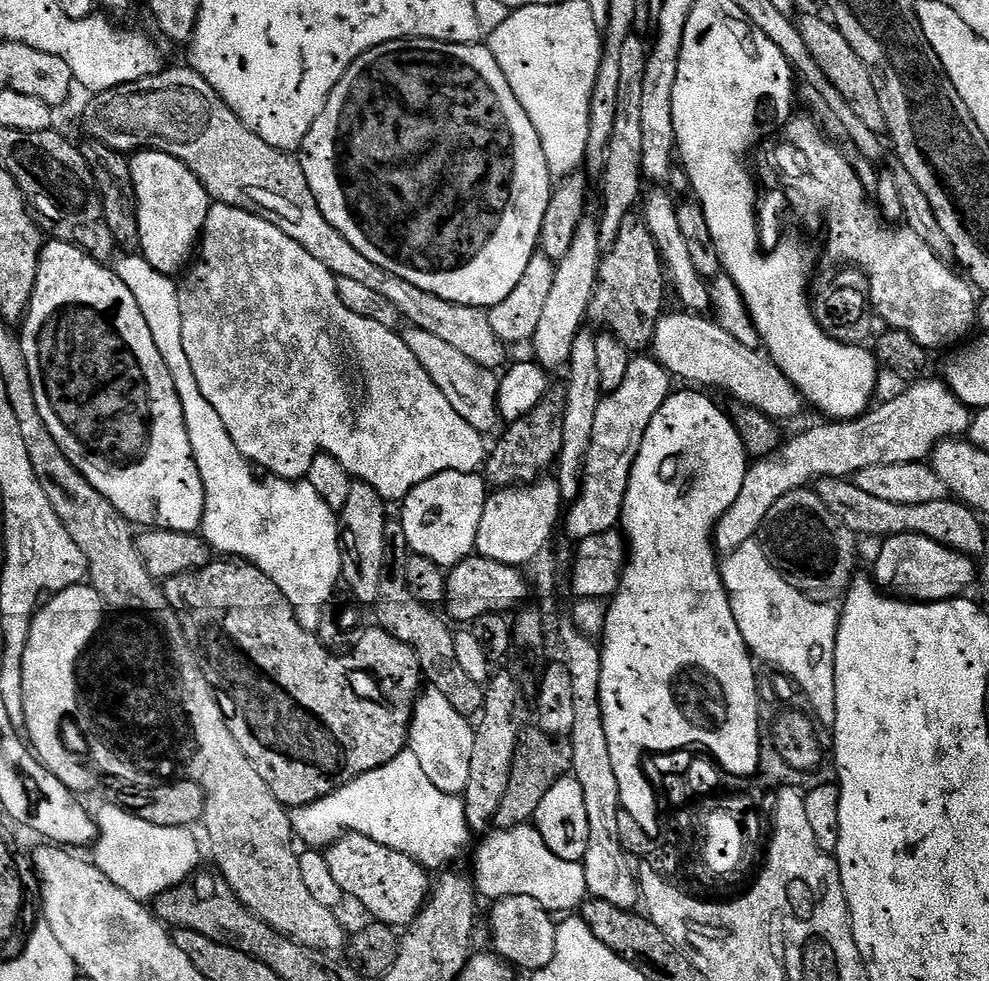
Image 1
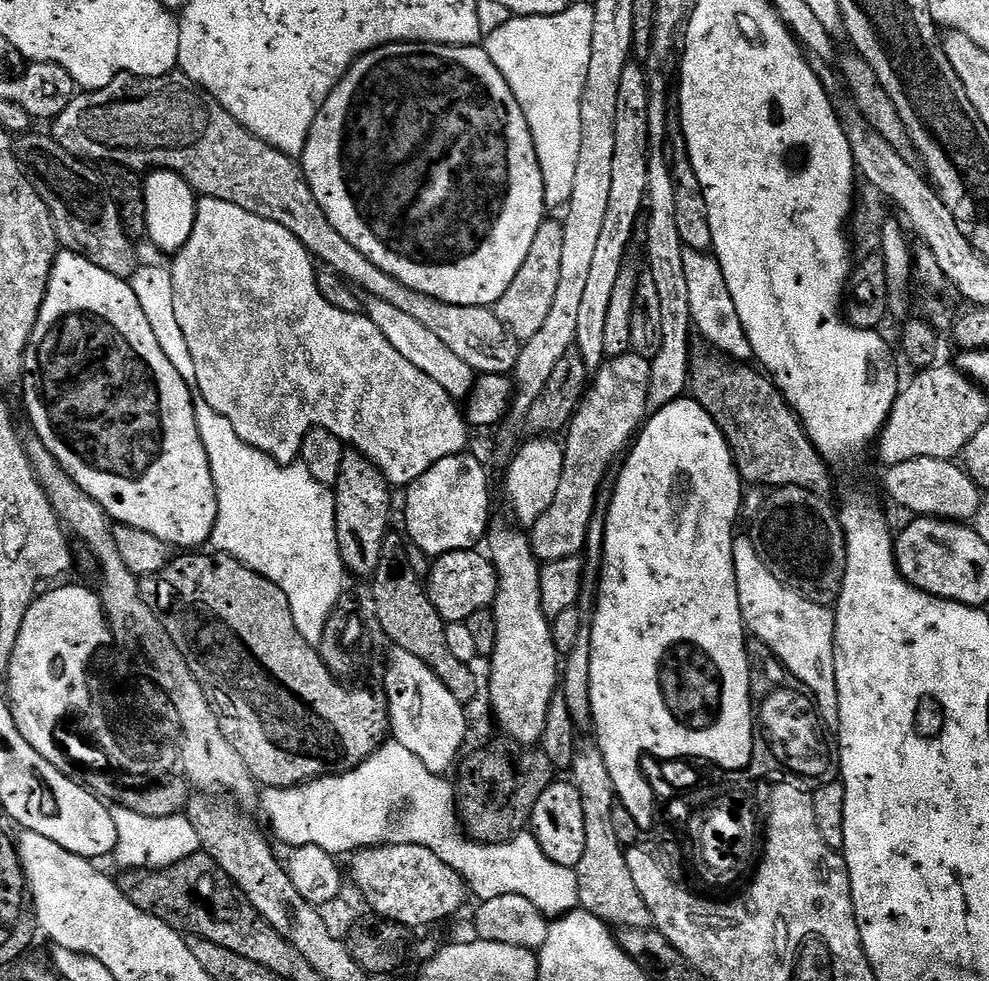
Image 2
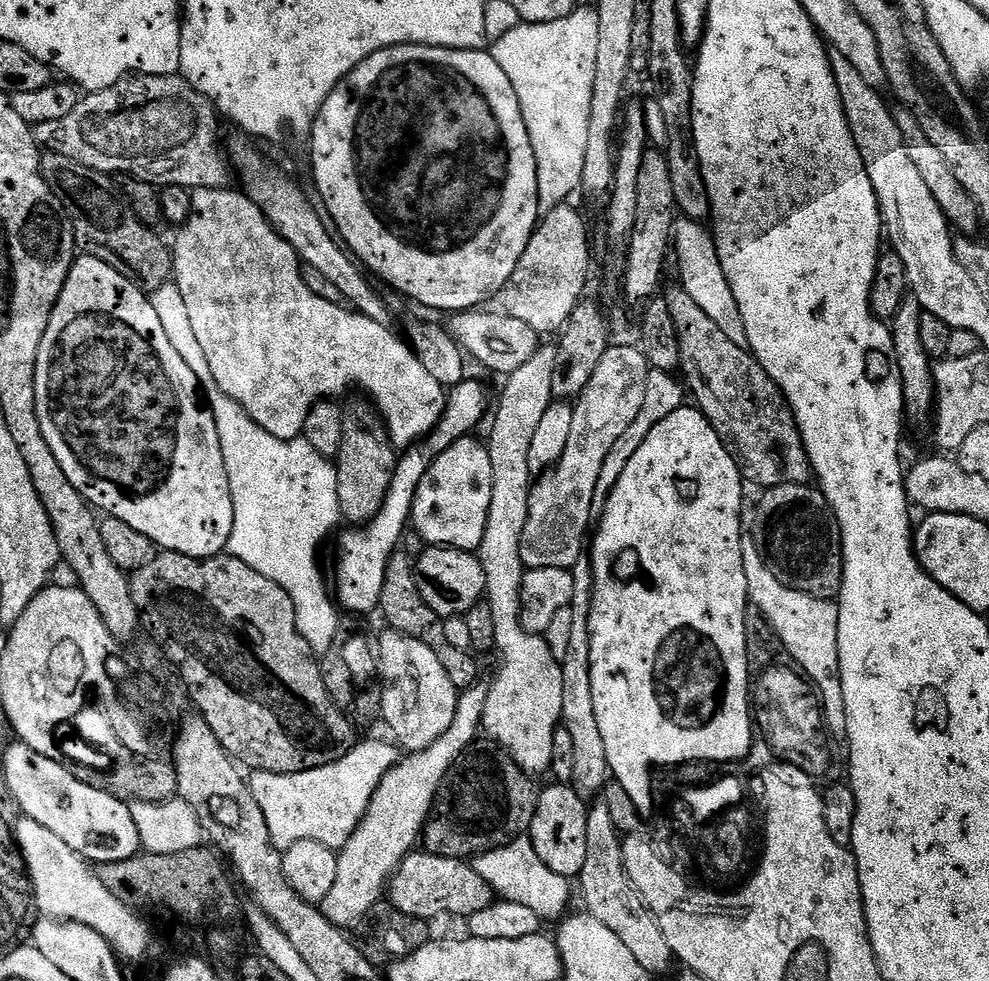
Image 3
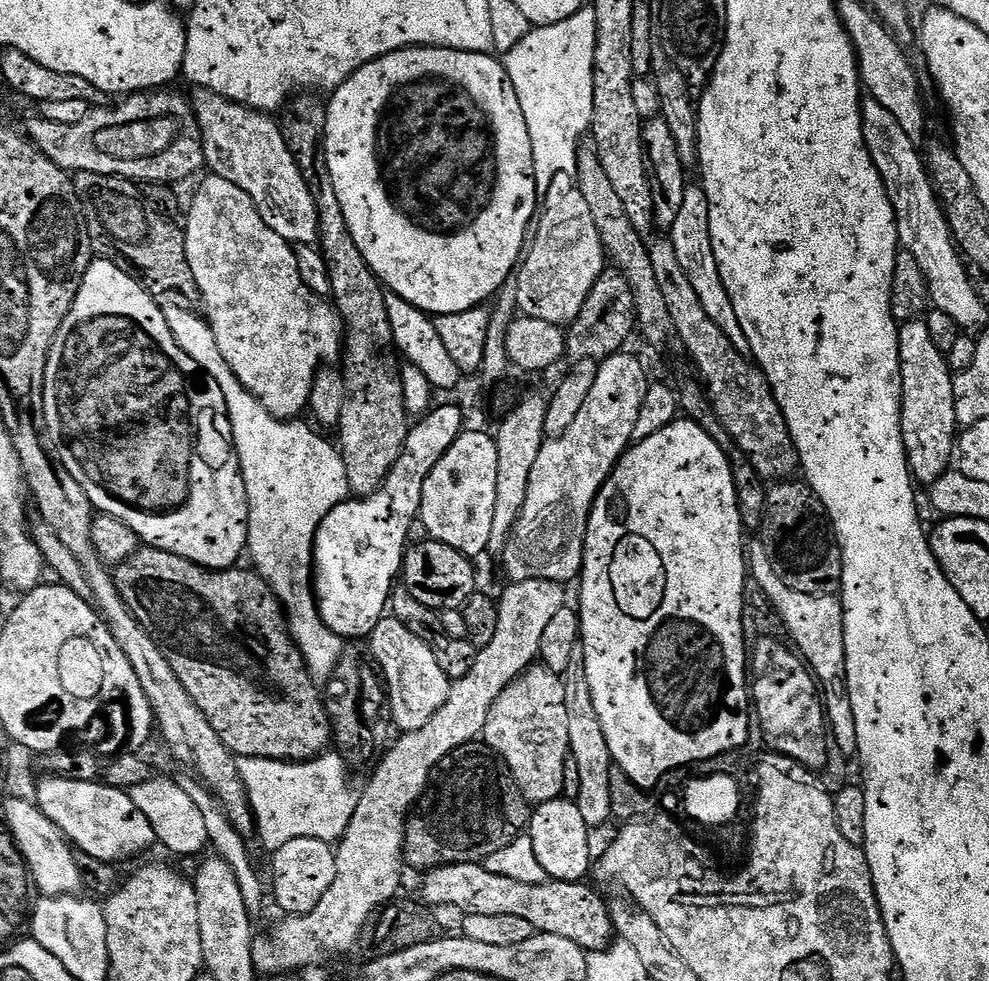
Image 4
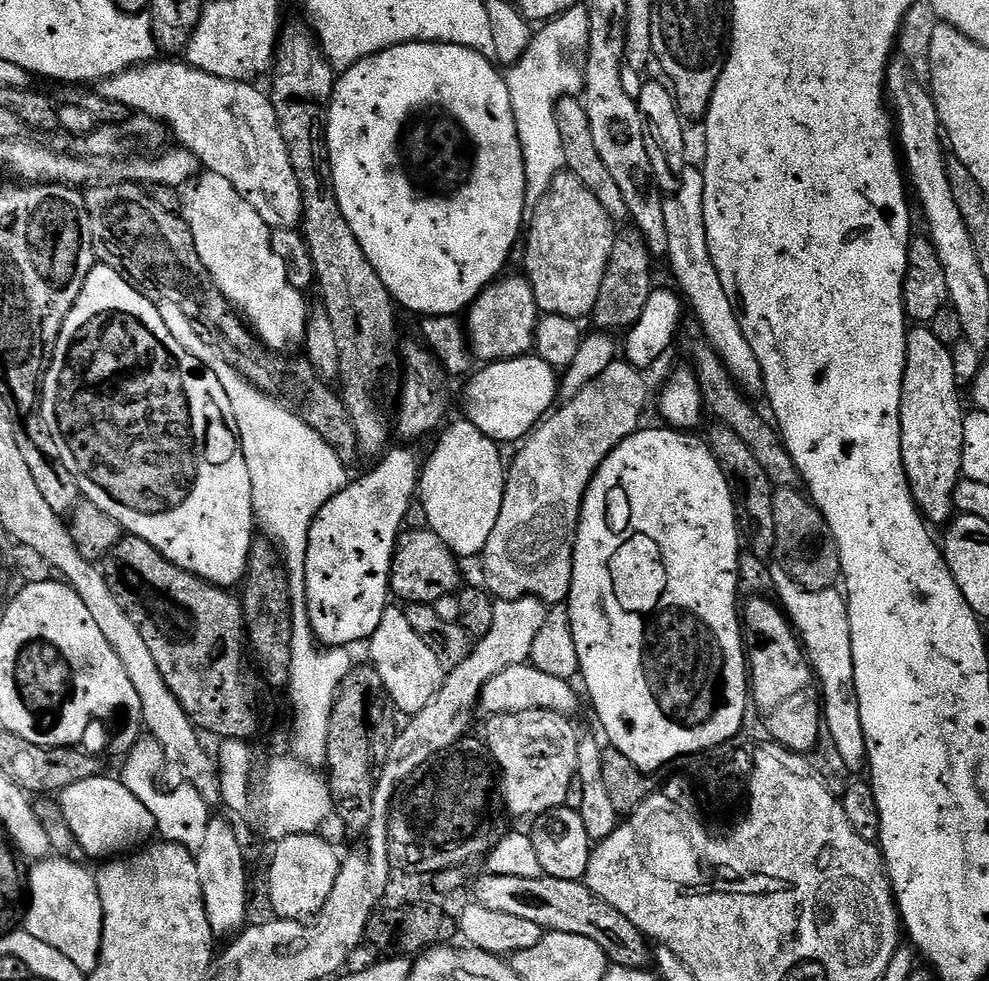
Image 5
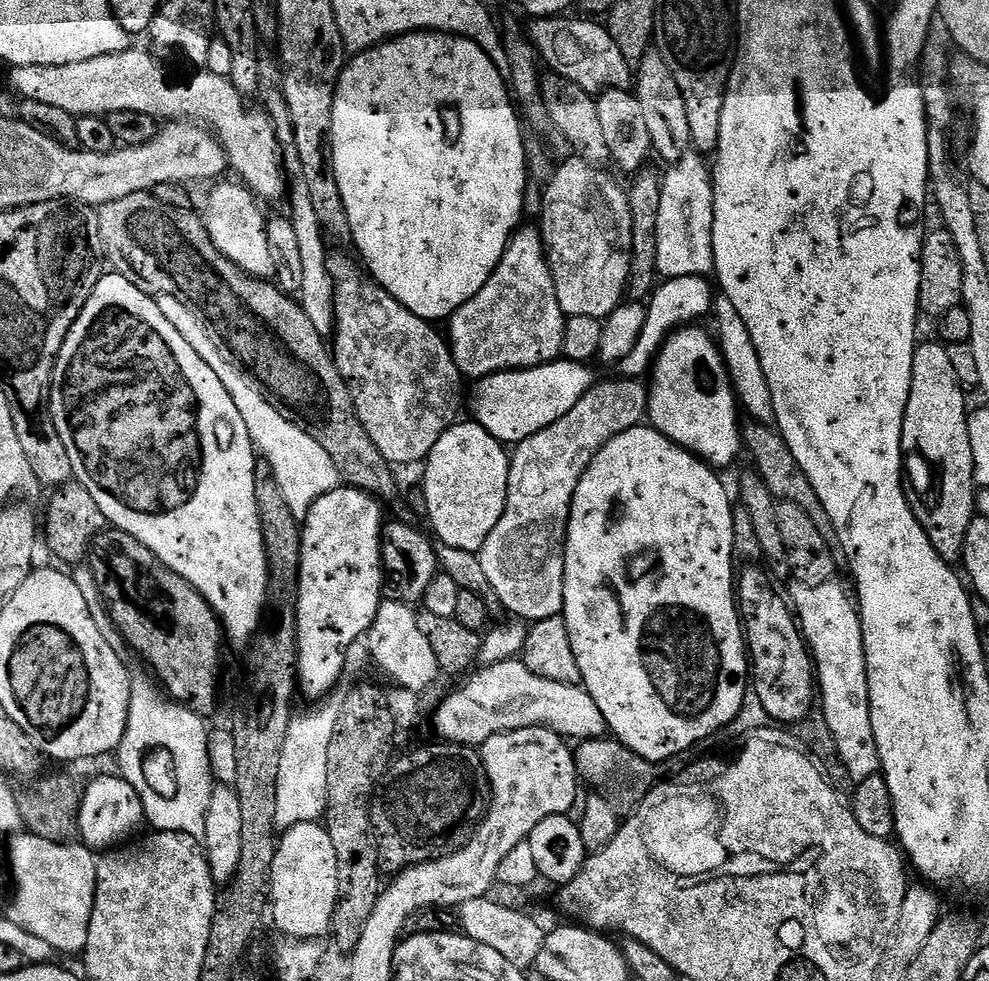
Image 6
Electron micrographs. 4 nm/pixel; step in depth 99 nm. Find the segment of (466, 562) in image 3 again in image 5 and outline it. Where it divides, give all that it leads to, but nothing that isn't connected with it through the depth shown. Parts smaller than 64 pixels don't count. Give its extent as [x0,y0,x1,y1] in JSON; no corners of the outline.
[388,530,461,605]

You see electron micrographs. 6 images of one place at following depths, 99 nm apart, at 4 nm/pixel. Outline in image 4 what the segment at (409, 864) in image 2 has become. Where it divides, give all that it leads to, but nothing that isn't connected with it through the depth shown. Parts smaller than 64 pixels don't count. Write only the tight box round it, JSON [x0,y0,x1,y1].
[423,864,614,952]

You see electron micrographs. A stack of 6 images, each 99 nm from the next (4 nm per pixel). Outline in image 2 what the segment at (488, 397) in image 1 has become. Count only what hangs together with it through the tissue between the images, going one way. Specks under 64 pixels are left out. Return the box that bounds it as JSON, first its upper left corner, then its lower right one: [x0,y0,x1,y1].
[362,295,477,401]

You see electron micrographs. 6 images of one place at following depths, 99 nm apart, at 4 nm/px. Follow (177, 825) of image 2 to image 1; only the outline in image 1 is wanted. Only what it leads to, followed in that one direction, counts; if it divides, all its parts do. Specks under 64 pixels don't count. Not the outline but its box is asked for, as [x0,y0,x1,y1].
[94,803,201,901]

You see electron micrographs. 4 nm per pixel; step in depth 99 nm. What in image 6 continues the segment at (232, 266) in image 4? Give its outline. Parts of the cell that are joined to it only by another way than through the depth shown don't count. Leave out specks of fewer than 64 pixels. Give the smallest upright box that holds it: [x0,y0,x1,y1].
[202,183,274,278]

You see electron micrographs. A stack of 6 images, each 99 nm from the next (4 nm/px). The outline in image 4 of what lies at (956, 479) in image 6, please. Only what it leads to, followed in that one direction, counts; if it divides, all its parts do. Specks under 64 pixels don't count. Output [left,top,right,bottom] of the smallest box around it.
[898,318,958,486]

